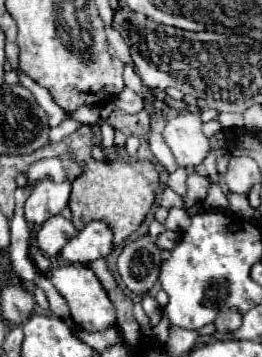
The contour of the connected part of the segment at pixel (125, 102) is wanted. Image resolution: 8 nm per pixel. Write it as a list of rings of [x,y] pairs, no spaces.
[[[124,88],[124,90],[116,96],[114,102],[116,102],[116,106],[118,106],[120,110],[124,110],[124,112],[128,112],[128,114],[136,114],[136,112],[142,110],[142,98],[140,98],[136,92],[128,90],[128,88]]]

